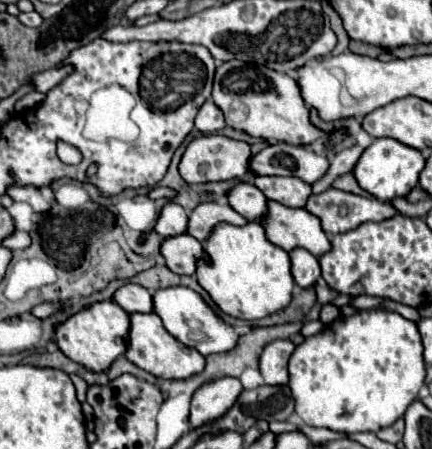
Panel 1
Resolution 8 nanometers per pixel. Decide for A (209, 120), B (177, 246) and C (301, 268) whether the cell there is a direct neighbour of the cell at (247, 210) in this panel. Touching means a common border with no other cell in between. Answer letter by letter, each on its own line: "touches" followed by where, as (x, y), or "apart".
A: apart
B: apart
C: apart

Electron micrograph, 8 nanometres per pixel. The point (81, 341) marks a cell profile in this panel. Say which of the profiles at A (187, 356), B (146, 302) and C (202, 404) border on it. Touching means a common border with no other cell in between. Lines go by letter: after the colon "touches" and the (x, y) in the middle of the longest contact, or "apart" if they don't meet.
A: touches (128, 335)
B: touches (121, 307)
C: apart

